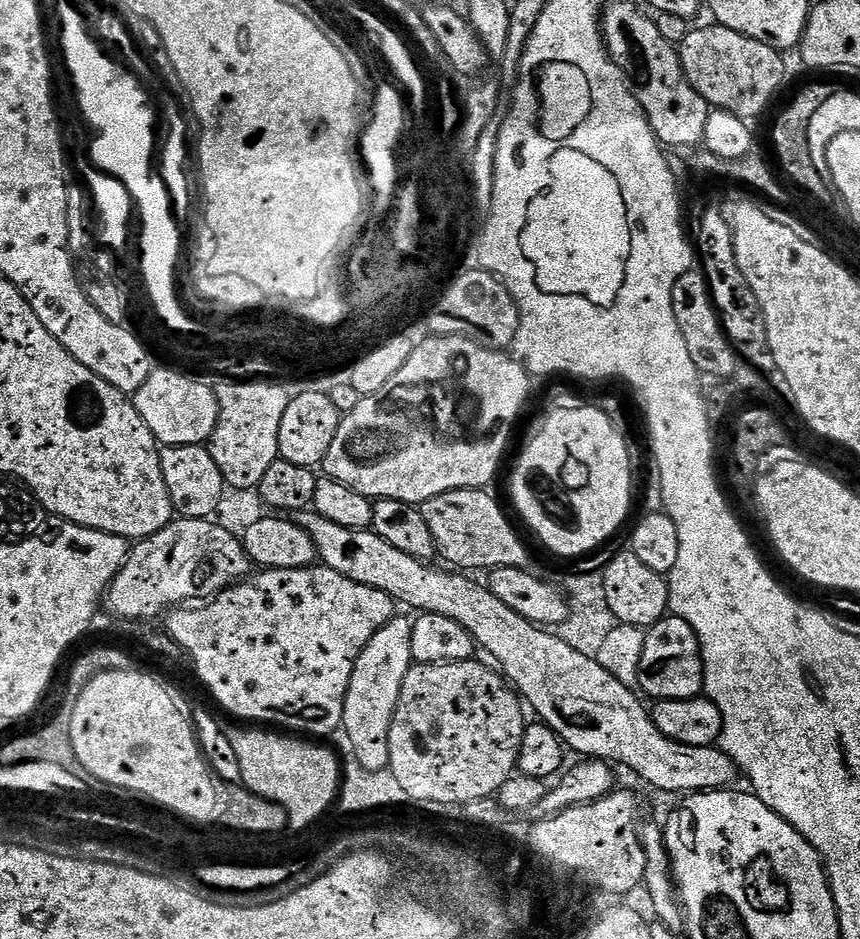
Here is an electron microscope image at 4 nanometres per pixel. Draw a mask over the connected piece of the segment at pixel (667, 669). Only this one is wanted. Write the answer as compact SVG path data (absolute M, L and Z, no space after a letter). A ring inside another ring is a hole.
M669 614L647 629L644 636L645 646L638 663L637 682L639 691L649 701L689 700L704 692L704 659L698 634L694 634L690 622Z

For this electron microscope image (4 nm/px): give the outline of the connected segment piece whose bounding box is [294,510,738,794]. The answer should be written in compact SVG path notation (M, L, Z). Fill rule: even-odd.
M315 510L297 512L294 519L298 526L302 526L302 530L306 530L306 534L310 534L319 563L323 567L334 570L362 586L382 590L397 605L405 604L406 607L413 608L413 613L442 614L463 626L477 645L483 651L485 648L497 660L495 663L499 671L506 677L509 685L519 693L523 703L531 711L533 708L540 715L537 717L543 723L549 724L571 751L573 748L577 752L577 757L603 760L613 765L621 764L622 767L629 768L638 779L645 780L650 787L657 788L660 792L695 794L728 790L735 785L732 783L735 782L736 776L738 777L736 763L719 746L710 744L686 746L682 742L666 738L666 734L662 734L658 726L654 726L651 711L633 689L627 688L613 674L604 670L596 658L586 657L568 646L560 634L534 625L526 618L522 618L522 614L510 610L510 606L506 606L506 602L499 598L494 598L492 591L481 581L479 584L478 581L468 577L471 575L449 570L444 566L435 568L437 566L435 563L410 558L410 554L402 554L402 550L390 546L390 542L378 538L376 532L367 528L338 526L338 522L322 518L322 514Z

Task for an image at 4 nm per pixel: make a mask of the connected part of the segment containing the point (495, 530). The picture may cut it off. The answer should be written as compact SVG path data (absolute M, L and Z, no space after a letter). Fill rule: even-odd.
M451 488L419 505L426 527L434 536L439 559L445 565L456 570L529 567L527 546L520 541L507 514L490 493L478 488Z

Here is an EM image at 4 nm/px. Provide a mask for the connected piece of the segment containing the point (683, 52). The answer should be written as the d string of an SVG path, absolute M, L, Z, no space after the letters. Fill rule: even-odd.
M715 22L709 28L693 27L686 38L678 45L682 70L694 88L711 105L713 109L734 114L739 120L755 121L755 116L764 112L764 107L772 100L772 95L780 88L784 80L784 64L780 61L781 53L777 49L766 46L754 38L746 38L746 34L738 34L729 28L723 28Z

